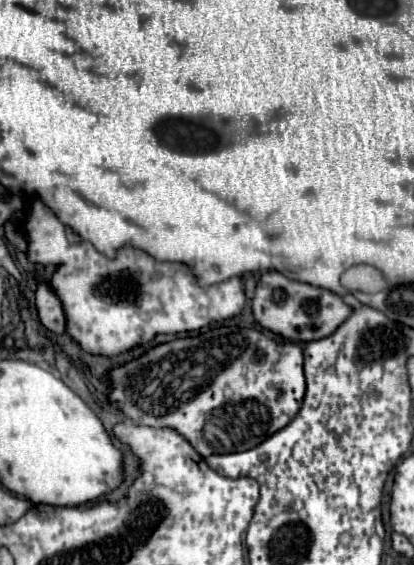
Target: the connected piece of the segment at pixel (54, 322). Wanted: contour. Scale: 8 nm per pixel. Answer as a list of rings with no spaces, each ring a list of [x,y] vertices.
[[[41,282],[37,292],[35,292],[35,306],[37,306],[37,314],[41,324],[55,332],[55,334],[63,334],[65,332],[65,314],[63,314],[63,306],[59,302],[59,298],[53,294],[53,290],[49,288],[47,282]]]

